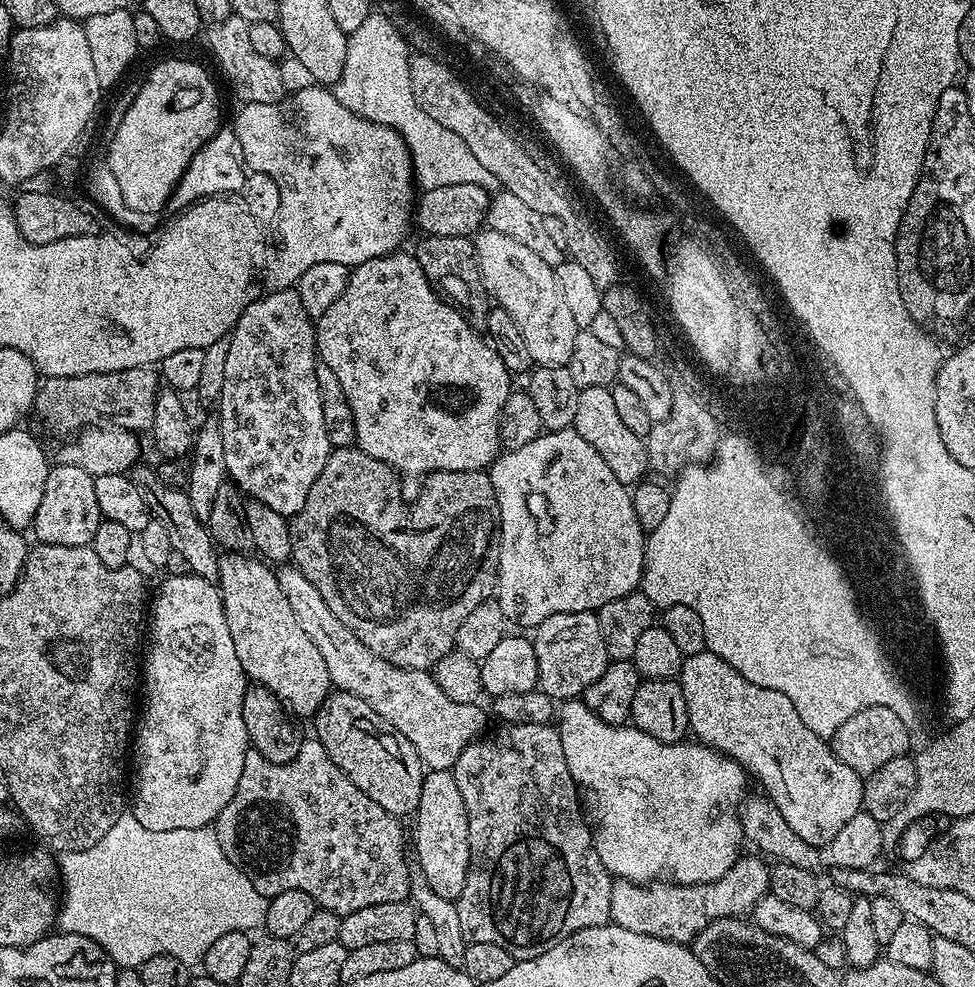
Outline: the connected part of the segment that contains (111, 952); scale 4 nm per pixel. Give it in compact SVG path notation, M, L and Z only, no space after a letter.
M128 810L121 814L118 822L114 822L114 826L110 826L108 833L94 846L81 852L63 853L58 860L58 876L59 879L64 879L64 901L59 901L58 904L59 931L82 934L86 938L90 938L102 948L117 969L134 968L138 970L155 956L178 958L186 966L199 965L204 959L206 950L210 950L210 946L214 946L214 941L222 938L222 934L251 933L252 928L259 929L264 923L268 909L268 900L262 894L258 894L258 890L250 882L250 878L246 878L246 874L242 874L237 868L229 864L215 831L211 827L191 828L190 830L162 830L161 832L146 830L146 826L142 826L142 822L138 822L136 815Z

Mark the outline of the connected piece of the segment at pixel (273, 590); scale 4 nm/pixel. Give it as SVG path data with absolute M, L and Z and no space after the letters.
M230 552L220 557L218 587L226 626L230 626L230 638L234 638L234 654L242 662L245 677L253 684L266 686L293 717L314 717L333 691L330 670L326 670L318 646L298 626L294 610L290 610L290 602L278 586L276 572L255 555Z

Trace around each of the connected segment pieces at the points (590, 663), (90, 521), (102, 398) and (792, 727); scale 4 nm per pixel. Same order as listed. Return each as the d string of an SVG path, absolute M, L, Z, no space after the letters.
M596 612L554 614L546 618L546 622L536 625L531 641L534 654L538 654L539 691L545 692L553 702L583 697L590 682L598 682L610 663Z
M53 463L46 474L46 490L42 494L42 503L38 505L38 514L32 520L31 531L36 532L35 539L50 546L82 546L89 547L98 530L102 519L98 510L98 497L95 496L94 482L96 477L91 476L82 466Z
M149 366L146 368L131 368L130 370L114 370L113 372L107 372L106 374L78 374L77 376L49 376L37 387L36 390L36 403L34 405L35 415L40 415L40 420L49 428L52 432L72 432L68 434L76 434L81 430L90 428L93 426L111 426L116 430L127 430L137 434L143 433L142 430L151 429L154 422L154 402L158 398L160 389L162 387L162 381L158 375L155 367Z
M707 650L693 656L684 657L684 664L680 667L678 683L682 694L686 698L686 714L688 715L688 726L691 735L699 743L705 744L707 748L721 752L723 756L728 756L734 762L741 764L749 777L754 778L755 783L757 780L764 787L761 788L763 795L772 800L774 806L778 806L782 818L786 818L787 824L792 827L794 834L798 834L798 838L810 842L810 846L823 849L837 836L838 830L842 830L842 826L846 826L846 822L850 822L850 818L854 818L854 814L858 814L862 810L864 780L854 770L850 770L850 766L846 766L846 762L842 762L832 753L832 745L825 737L814 734L814 730L810 730L810 726L806 726L806 722L802 722L802 718L798 718L798 710L794 710L794 702L790 702L790 698L786 698L786 694L778 694L778 690L766 690L762 686L754 686L746 678L742 678L742 674L738 674L738 670L734 670L734 666L730 666L730 662L718 658L718 654Z

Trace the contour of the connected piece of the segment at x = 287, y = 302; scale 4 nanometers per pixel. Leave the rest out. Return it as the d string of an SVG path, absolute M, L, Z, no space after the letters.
M287 288L250 302L250 306L246 306L246 310L242 310L238 322L232 327L227 339L230 342L230 354L226 354L226 382L222 382L222 394L218 401L222 447L226 450L226 470L231 483L251 499L270 506L270 510L278 510L278 514L289 518L294 517L298 514L298 510L302 510L302 505L306 502L306 494L310 494L310 486L314 486L314 478L318 478L318 474L322 474L322 466L326 466L328 456L334 450L330 438L327 437L322 396L319 394L318 378L315 376L318 353L316 351L316 325L313 317L306 314L306 306L302 306L302 298L299 294L292 288Z

